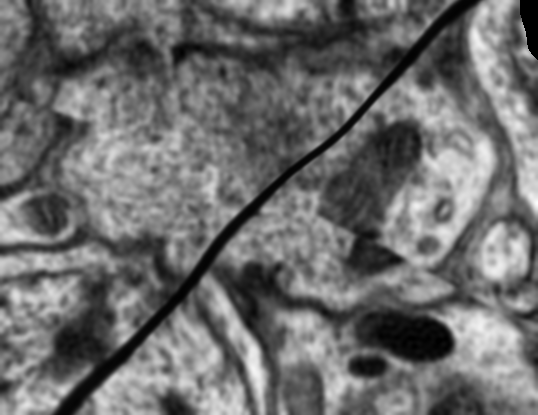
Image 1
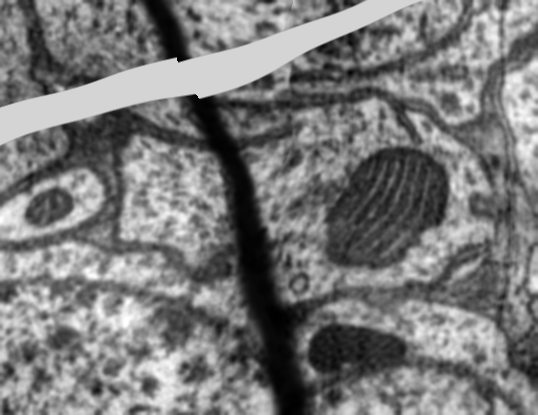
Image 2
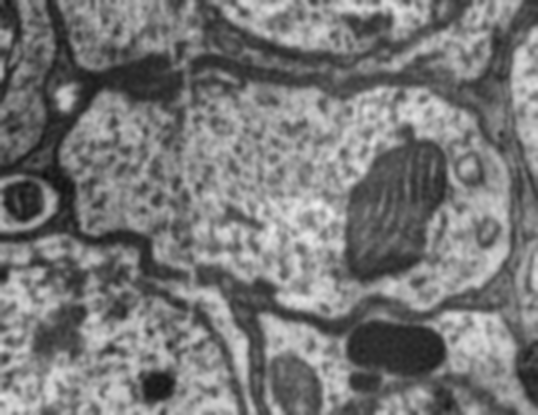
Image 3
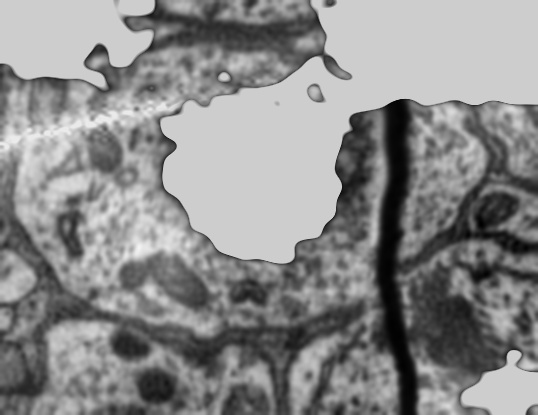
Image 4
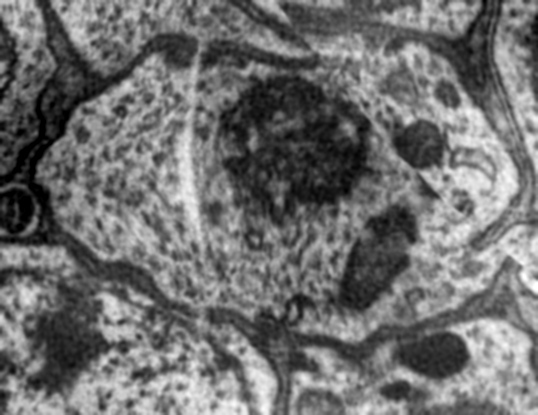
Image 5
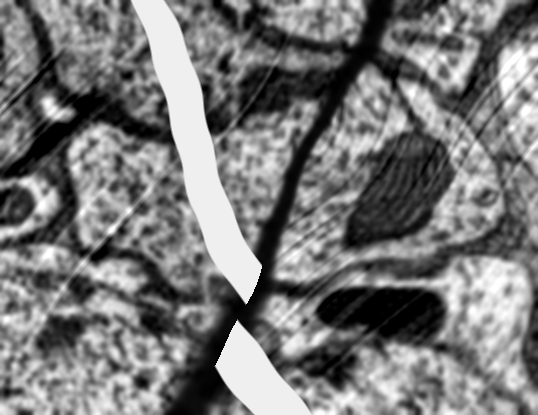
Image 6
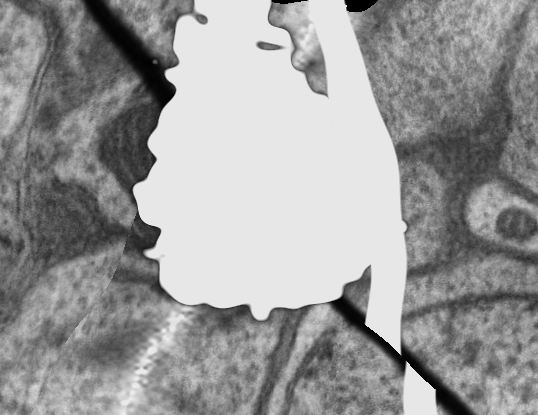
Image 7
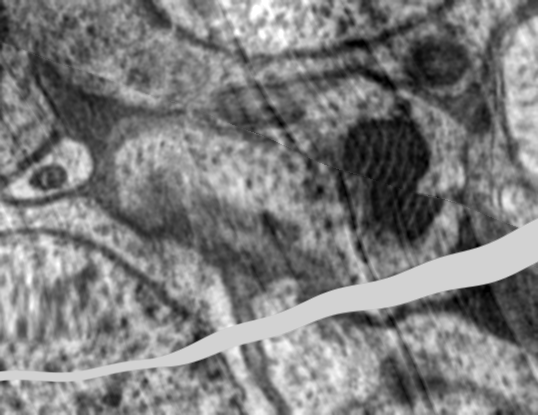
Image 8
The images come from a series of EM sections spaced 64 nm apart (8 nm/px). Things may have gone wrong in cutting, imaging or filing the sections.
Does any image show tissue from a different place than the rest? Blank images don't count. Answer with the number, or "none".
none

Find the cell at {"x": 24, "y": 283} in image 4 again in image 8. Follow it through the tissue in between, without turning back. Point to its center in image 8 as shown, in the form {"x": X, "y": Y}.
{"x": 524, "y": 212}

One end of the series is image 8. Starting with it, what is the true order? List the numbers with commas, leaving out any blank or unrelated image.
8, 7, 2, 6, 3, 1, 5, 4

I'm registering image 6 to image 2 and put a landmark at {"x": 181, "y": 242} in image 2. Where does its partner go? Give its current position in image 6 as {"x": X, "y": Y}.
{"x": 149, "y": 252}

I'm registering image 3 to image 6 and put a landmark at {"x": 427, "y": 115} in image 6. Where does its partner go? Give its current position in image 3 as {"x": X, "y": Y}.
{"x": 427, "y": 124}

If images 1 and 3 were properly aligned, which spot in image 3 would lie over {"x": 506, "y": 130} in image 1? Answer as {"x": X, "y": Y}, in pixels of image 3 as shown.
{"x": 526, "y": 148}

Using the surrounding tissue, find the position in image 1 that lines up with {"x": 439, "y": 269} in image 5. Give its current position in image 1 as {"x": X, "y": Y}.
{"x": 398, "y": 243}

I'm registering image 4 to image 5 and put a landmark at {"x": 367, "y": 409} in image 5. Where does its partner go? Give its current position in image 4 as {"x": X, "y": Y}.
{"x": 203, "y": 392}

